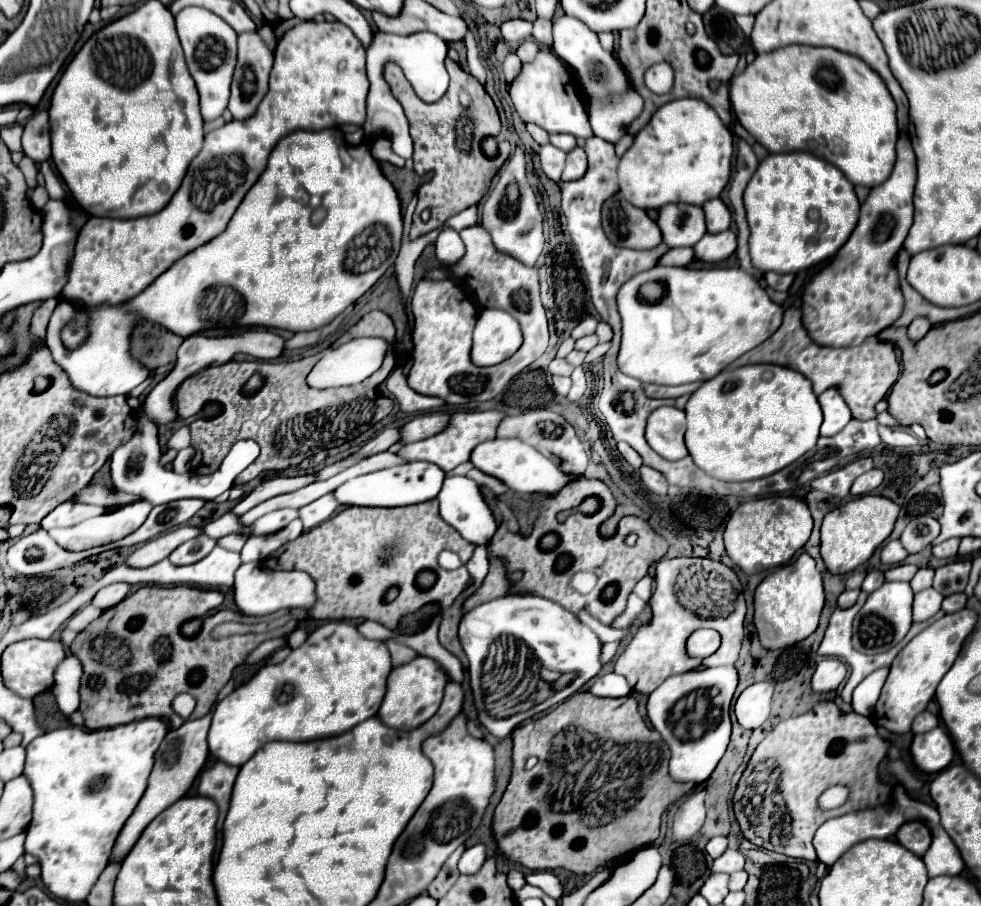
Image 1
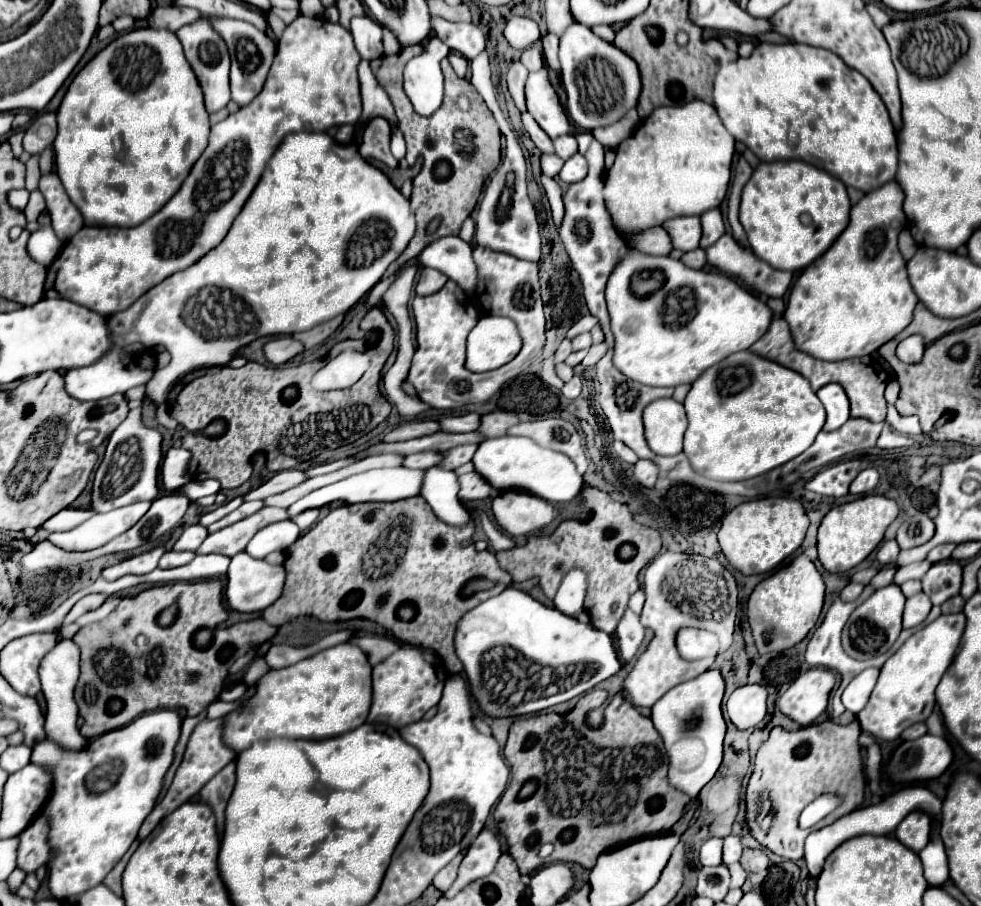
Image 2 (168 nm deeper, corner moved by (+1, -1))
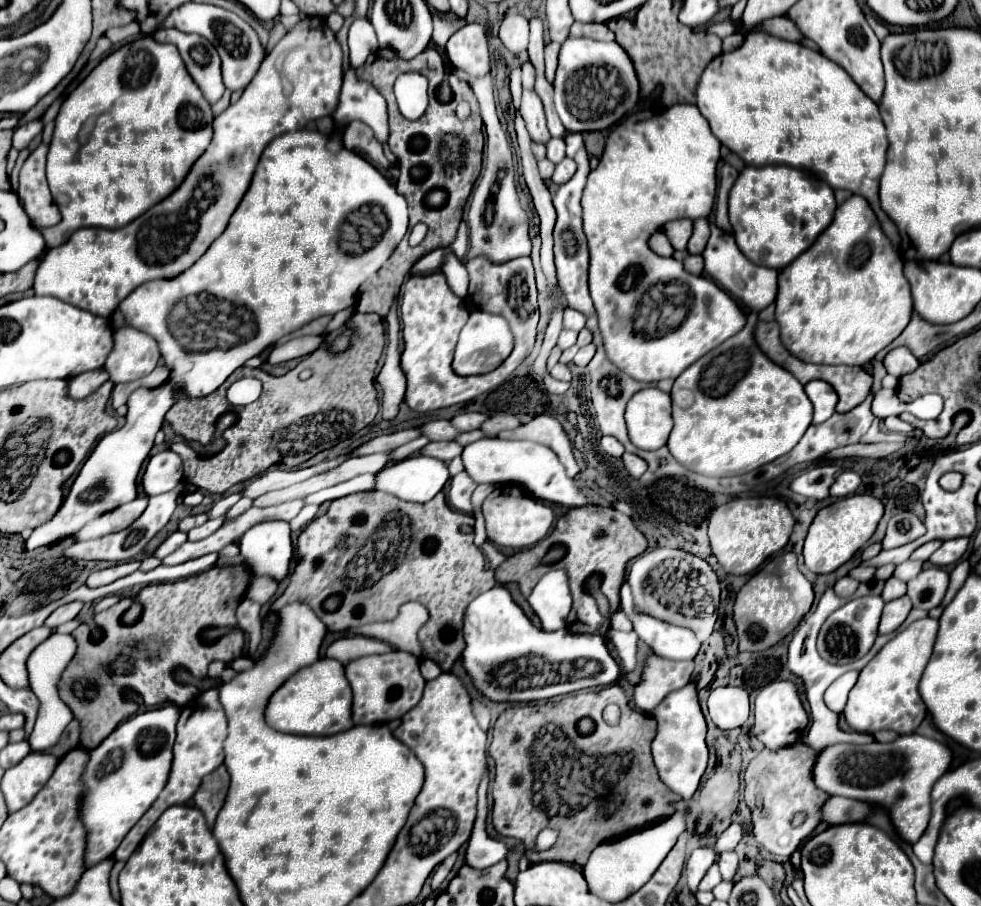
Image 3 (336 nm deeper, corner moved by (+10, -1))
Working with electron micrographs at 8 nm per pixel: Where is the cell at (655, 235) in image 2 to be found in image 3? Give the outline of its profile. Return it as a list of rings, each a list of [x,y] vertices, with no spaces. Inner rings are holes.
[[[662,231],[652,233],[648,245],[650,245],[650,249],[652,249],[654,253],[658,253],[658,255],[662,255],[662,257],[670,257],[670,255],[674,253],[674,249],[670,249],[670,241],[668,241],[668,237],[666,237]]]

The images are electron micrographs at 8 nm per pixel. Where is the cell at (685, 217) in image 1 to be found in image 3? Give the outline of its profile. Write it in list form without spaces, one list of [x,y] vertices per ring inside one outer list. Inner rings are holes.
[[[676,219],[676,221],[666,223],[662,227],[662,231],[666,233],[666,237],[670,239],[670,243],[676,251],[686,251],[688,239],[692,235],[692,221],[690,219]]]

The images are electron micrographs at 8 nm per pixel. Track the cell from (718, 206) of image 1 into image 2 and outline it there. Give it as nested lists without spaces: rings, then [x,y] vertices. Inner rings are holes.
[[[719,209],[707,211],[701,215],[701,225],[703,225],[703,237],[701,237],[701,249],[711,247],[723,233],[725,233],[725,223],[721,217]]]

